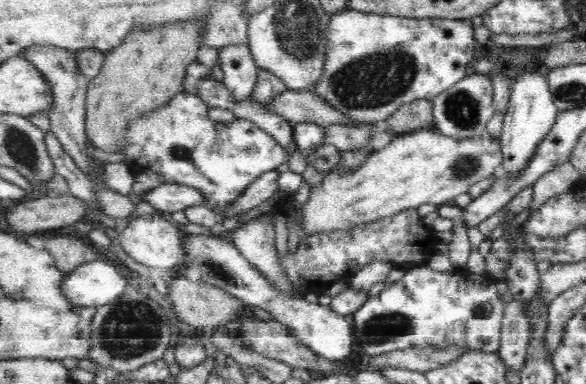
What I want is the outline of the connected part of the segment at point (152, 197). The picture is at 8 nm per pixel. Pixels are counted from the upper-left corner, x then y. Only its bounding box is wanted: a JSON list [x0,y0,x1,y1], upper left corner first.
[142,183,205,216]

